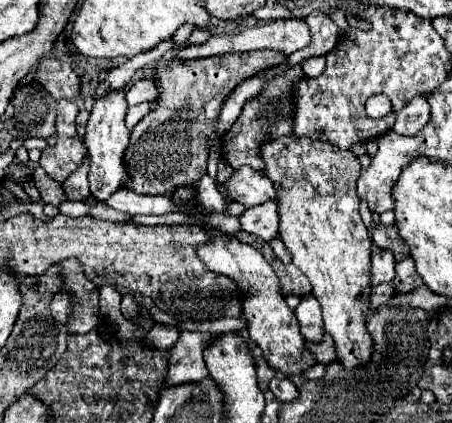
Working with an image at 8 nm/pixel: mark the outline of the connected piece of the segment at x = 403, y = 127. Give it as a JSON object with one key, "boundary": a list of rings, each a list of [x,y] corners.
{"boundary":[[[419,96],[417,100],[411,100],[405,110],[397,116],[397,122],[393,126],[393,132],[403,136],[415,136],[419,130],[423,130],[431,120],[431,108],[427,98]]]}

